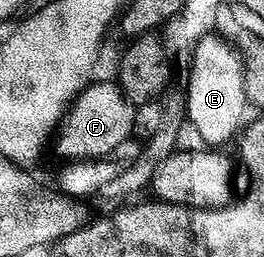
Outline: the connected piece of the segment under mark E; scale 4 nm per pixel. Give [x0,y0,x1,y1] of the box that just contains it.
[187,31,248,147]

